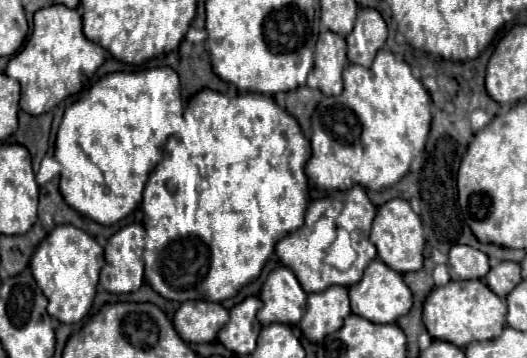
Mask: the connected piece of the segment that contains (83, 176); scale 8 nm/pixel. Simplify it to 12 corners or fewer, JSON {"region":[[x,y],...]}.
{"region":[[171,68],[111,72],[65,108],[59,190],[105,226],[185,124]]}

